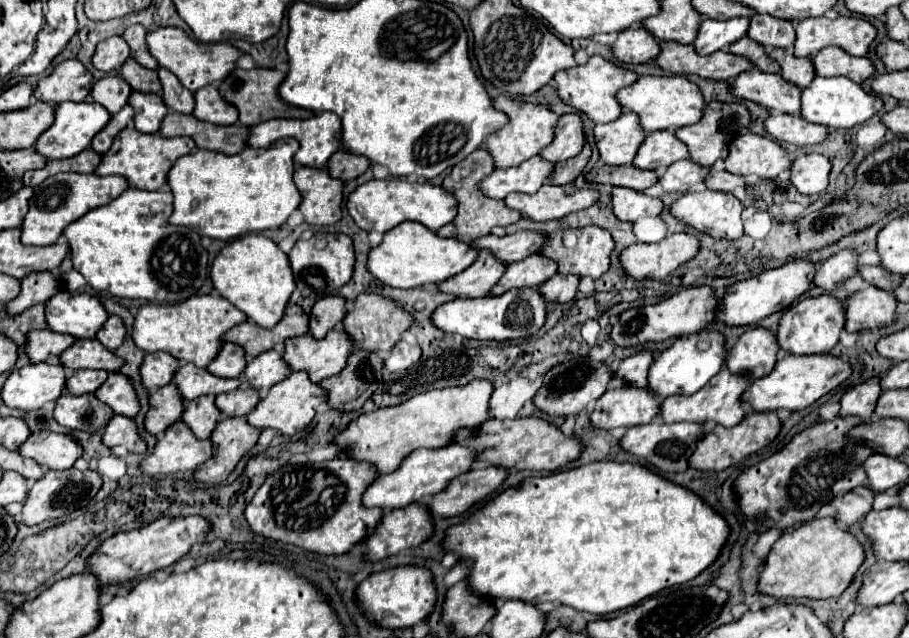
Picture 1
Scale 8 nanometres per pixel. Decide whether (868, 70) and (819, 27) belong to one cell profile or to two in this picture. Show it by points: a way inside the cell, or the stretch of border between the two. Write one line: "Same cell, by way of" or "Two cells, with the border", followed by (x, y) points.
Two cells, with the border (810, 57), (828, 46), (841, 48), (852, 56), (866, 57)

